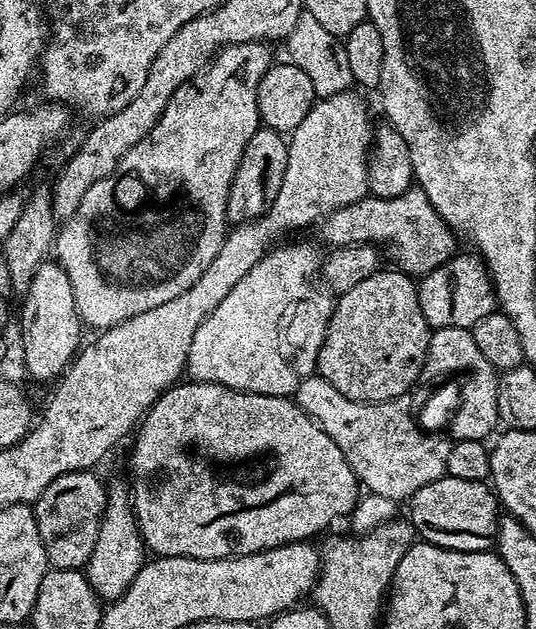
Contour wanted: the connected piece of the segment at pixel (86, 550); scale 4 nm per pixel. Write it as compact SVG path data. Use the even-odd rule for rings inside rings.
M83 471L60 475L45 489L38 500L33 502L36 523L40 531L40 539L44 543L46 564L51 569L82 569L92 555L92 547L96 547L96 535L100 531L102 512L106 509L107 486L97 477L97 472Z

